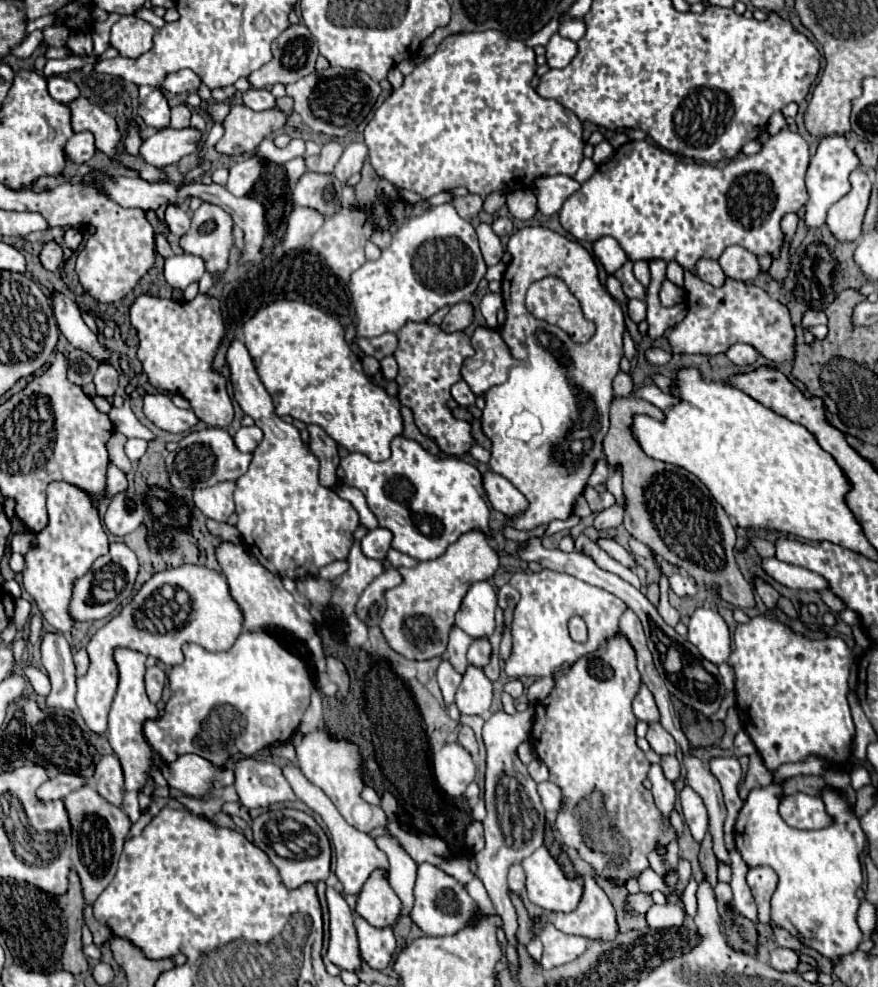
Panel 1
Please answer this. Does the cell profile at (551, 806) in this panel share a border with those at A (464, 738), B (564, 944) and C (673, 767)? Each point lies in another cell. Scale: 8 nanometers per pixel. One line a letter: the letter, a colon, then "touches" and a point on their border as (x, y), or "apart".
A: apart
B: apart
C: apart

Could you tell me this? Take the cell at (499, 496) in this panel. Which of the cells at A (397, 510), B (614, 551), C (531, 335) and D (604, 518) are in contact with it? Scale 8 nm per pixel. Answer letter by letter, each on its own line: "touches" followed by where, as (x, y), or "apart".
A: touches (484, 492)
B: apart
C: touches (517, 490)
D: apart

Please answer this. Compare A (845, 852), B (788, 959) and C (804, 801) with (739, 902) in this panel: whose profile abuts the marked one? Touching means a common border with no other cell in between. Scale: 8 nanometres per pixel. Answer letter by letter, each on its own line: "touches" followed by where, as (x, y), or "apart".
A: touches (741, 857)
B: apart
C: apart

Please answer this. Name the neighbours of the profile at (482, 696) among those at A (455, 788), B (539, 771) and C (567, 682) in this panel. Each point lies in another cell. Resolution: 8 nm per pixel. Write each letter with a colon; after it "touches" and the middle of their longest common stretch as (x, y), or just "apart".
A: apart
B: apart
C: apart

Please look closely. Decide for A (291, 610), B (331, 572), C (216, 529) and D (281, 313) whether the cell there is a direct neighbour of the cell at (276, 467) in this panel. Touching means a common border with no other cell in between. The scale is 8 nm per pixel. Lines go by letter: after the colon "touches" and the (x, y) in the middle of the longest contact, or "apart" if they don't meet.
A: touches (260, 562)
B: touches (329, 563)
C: touches (238, 533)
D: touches (261, 380)

